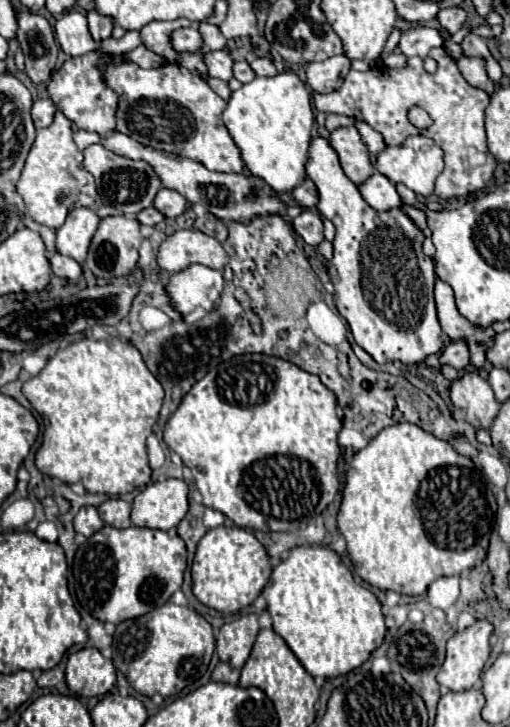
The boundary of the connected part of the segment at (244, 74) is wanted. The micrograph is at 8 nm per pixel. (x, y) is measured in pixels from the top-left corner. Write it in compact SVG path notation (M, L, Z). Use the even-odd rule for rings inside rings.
M236 61L234 63L234 77L240 81L240 83L250 83L256 75L254 71L250 69L250 65L246 61Z

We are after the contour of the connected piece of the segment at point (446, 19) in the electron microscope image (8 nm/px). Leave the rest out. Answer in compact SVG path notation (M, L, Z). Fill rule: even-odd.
M448 7L448 9L442 9L438 13L438 21L444 29L448 29L448 33L456 33L464 21L466 21L466 11L462 7Z

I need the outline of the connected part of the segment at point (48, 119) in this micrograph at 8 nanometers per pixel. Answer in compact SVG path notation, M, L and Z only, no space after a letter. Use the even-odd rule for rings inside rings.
M52 99L34 101L34 105L32 105L32 121L34 121L36 129L48 127L52 123L52 119L54 119L54 113L56 113L56 105L52 103Z

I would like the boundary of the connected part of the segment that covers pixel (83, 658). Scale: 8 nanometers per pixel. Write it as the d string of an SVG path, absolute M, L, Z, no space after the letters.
M80 649L68 657L66 683L78 697L102 697L116 685L116 669L98 649Z

